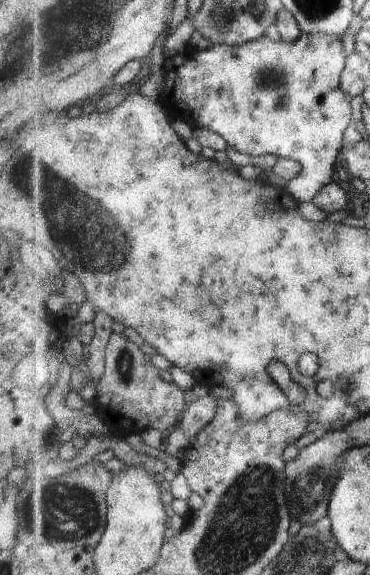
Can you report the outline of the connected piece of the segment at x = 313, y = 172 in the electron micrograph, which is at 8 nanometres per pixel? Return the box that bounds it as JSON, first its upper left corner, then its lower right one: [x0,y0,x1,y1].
[164,33,353,203]

